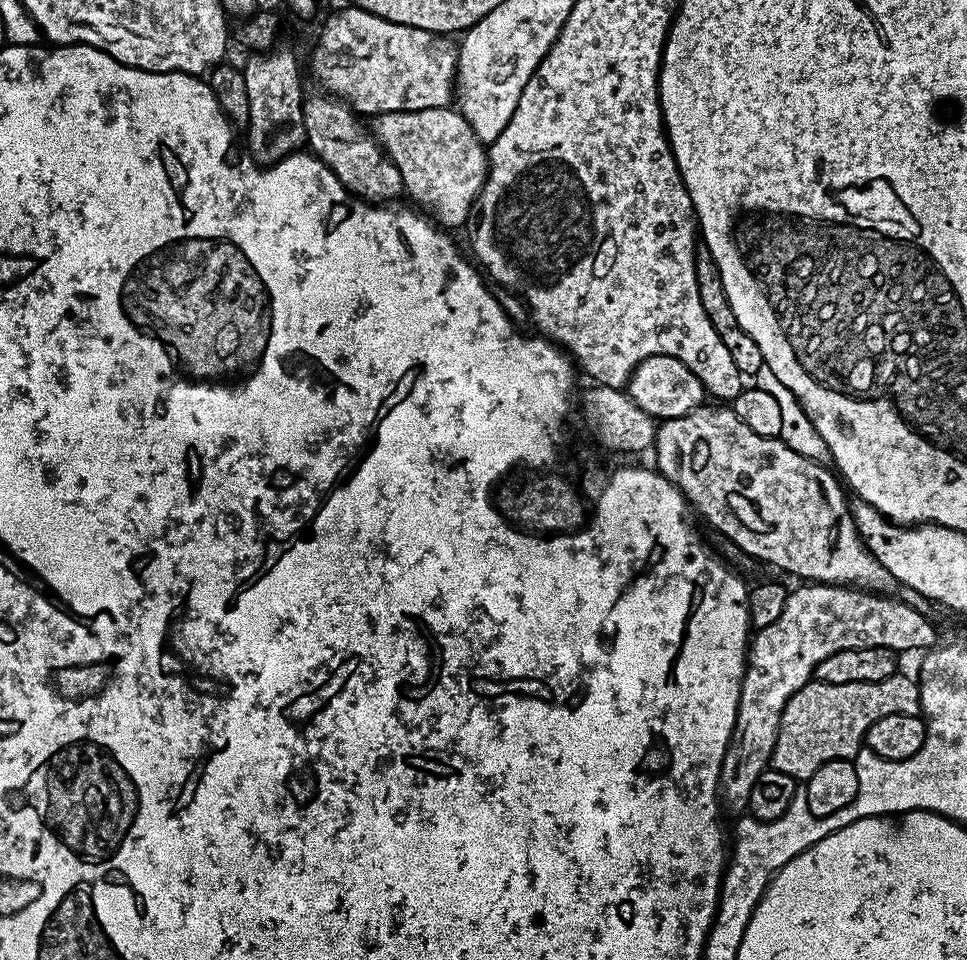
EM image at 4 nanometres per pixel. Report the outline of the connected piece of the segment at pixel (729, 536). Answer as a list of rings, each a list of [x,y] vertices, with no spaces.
[[[701,406],[695,408],[690,414],[686,414],[682,418],[663,421],[657,427],[656,443],[654,445],[656,461],[654,461],[654,464],[671,484],[676,485],[680,489],[680,493],[683,494],[684,499],[688,501],[689,505],[694,506],[695,511],[697,508],[725,536],[723,538],[725,541],[735,544],[741,553],[745,552],[746,555],[753,556],[756,560],[765,560],[768,564],[777,564],[782,571],[789,572],[792,576],[801,576],[801,581],[804,582],[819,582],[821,584],[835,584],[837,586],[856,585],[871,590],[876,594],[891,596],[899,595],[900,592],[903,593],[905,591],[904,584],[898,582],[898,578],[894,578],[894,574],[890,574],[890,570],[886,570],[886,566],[882,566],[882,562],[878,562],[878,558],[874,558],[874,554],[864,545],[863,540],[860,539],[860,535],[856,529],[856,523],[852,517],[849,501],[844,501],[845,489],[842,487],[837,473],[831,467],[820,464],[816,460],[806,458],[802,454],[798,454],[798,450],[790,450],[790,446],[786,446],[783,440],[775,436],[754,434],[754,430],[750,430],[750,426],[746,426],[746,422],[742,422],[742,418],[738,418],[738,414],[734,414],[731,407],[708,407]]]

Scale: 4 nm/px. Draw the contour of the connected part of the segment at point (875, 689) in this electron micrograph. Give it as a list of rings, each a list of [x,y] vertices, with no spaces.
[[[903,674],[882,682],[810,682],[802,686],[782,710],[776,739],[778,769],[797,782],[807,782],[818,766],[835,760],[852,760],[858,755],[865,747],[867,732],[880,718],[887,715],[919,716],[921,712],[919,683]]]

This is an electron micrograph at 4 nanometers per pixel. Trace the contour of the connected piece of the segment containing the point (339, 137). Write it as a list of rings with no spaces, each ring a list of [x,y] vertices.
[[[327,94],[319,95],[309,95],[304,102],[307,147],[311,155],[319,158],[338,178],[338,182],[342,182],[348,192],[361,200],[395,201],[392,199],[404,192],[402,174],[398,174],[398,166],[394,166],[392,159],[384,153],[375,135],[366,127],[365,121],[344,101]]]

